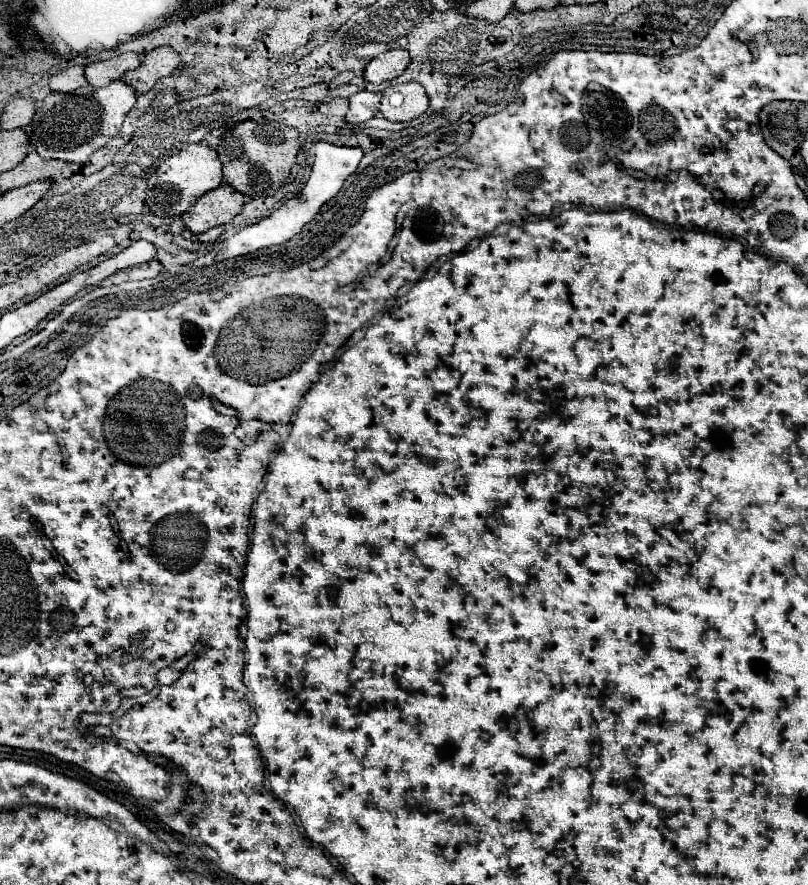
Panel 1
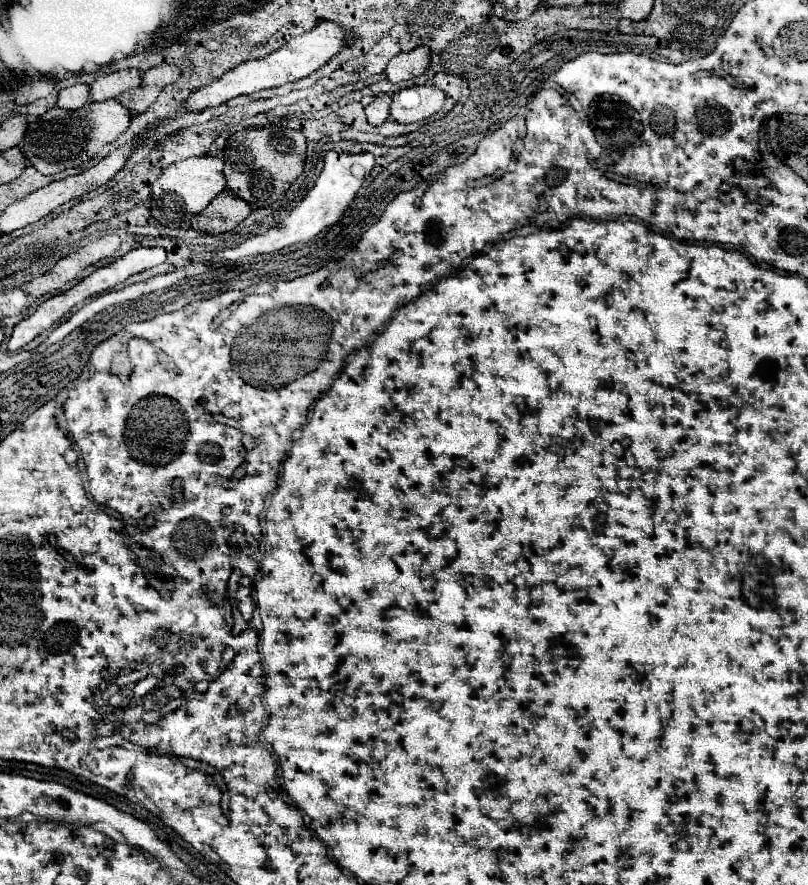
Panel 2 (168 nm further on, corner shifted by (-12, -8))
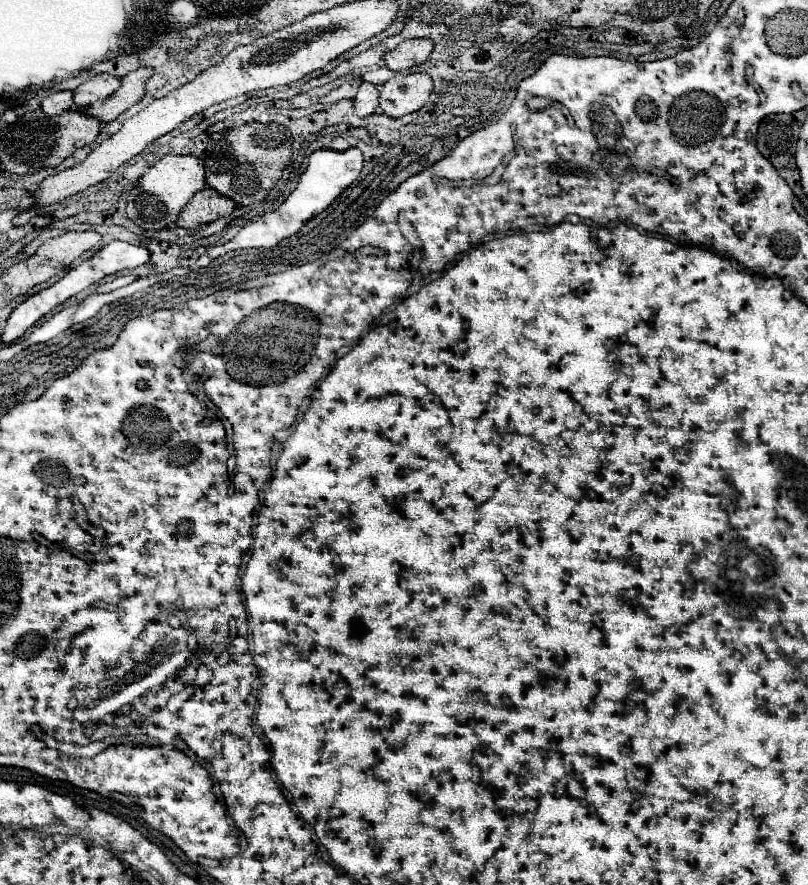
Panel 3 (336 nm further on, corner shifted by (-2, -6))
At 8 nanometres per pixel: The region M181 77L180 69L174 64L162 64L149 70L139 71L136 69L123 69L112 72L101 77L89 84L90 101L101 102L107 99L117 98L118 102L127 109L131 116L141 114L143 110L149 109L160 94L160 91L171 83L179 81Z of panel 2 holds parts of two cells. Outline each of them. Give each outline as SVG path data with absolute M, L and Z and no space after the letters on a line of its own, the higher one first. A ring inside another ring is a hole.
M162 64L149 70L143 70L140 85L121 93L117 100L131 116L139 115L143 110L152 106L162 89L179 81L180 77L181 71L174 64Z
M123 69L112 72L89 84L90 101L101 102L117 98L121 93L137 88L141 82L141 71L136 69Z

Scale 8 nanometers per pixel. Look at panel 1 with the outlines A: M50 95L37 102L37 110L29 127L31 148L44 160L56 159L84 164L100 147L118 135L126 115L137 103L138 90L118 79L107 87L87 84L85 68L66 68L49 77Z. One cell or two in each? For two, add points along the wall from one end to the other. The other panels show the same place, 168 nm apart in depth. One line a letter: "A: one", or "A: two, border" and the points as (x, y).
A: two, border (86, 84), (69, 92), (56, 90), (51, 92)

